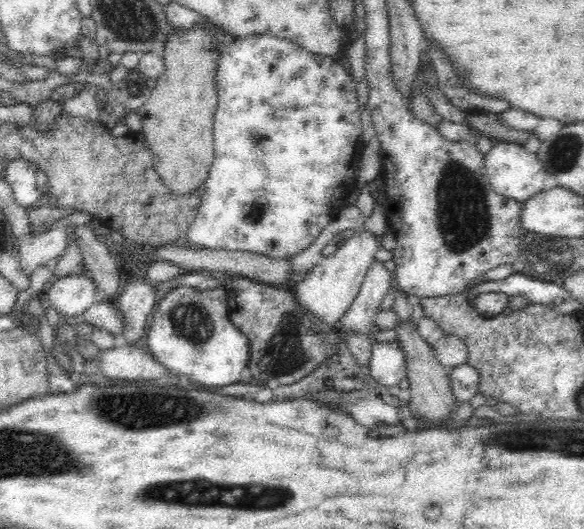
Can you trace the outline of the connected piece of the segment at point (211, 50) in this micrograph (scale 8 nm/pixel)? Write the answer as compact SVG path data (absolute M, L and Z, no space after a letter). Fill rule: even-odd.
M210 22L196 24L190 28L174 27L174 30L164 38L164 72L157 78L151 95L142 106L134 111L141 117L140 132L145 139L147 150L153 154L153 163L162 182L174 193L187 195L198 188L208 176L210 165L215 155L213 141L213 120L217 107L217 73L222 49L233 40L230 33Z

